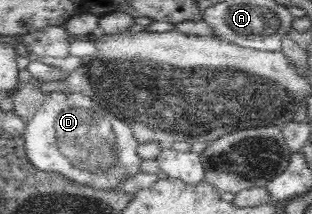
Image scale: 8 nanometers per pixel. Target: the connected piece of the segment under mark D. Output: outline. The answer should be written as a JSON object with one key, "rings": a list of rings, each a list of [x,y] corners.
{"rings":[[[54,91],[47,95],[42,106],[26,122],[25,150],[28,160],[40,171],[56,173],[72,182],[84,184],[103,190],[112,191],[120,182],[142,173],[140,166],[144,160],[155,160],[162,152],[163,146],[156,141],[140,146],[134,137],[132,128],[113,113],[99,107],[93,100],[82,94],[68,94]]]}

